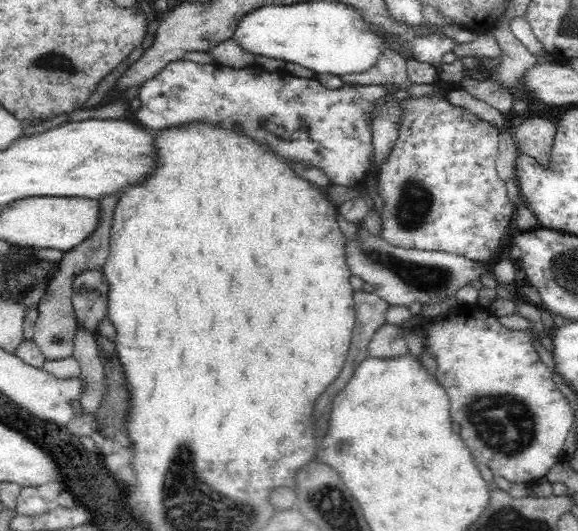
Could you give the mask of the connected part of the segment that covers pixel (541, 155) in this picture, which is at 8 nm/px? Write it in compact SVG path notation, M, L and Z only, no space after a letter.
M543 117L525 119L516 127L513 138L518 148L518 153L529 154L541 166L550 162L556 123Z

